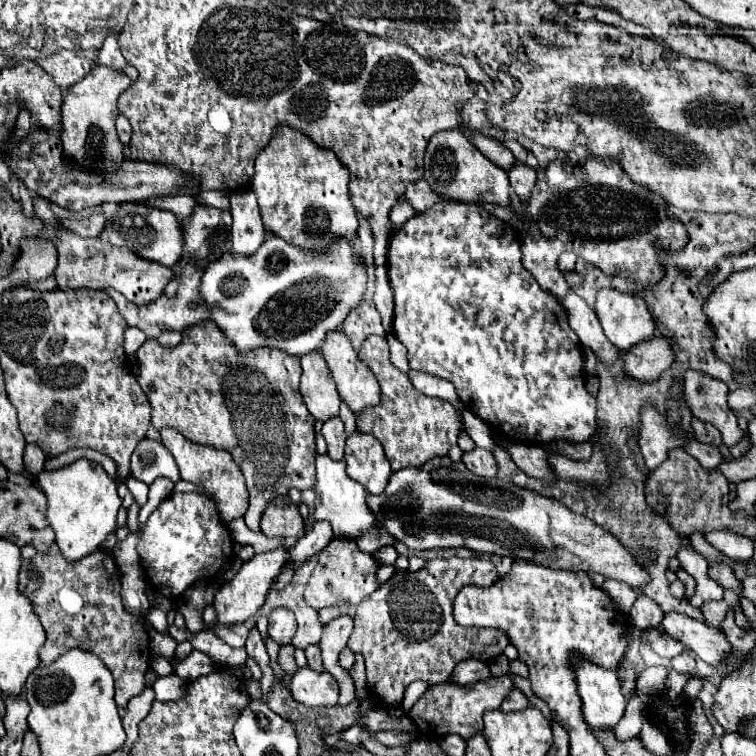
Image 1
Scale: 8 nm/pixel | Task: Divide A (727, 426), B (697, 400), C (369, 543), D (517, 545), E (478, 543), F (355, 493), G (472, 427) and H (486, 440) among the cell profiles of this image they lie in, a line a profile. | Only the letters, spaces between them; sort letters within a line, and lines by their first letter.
A B
C
D E
F
G H

